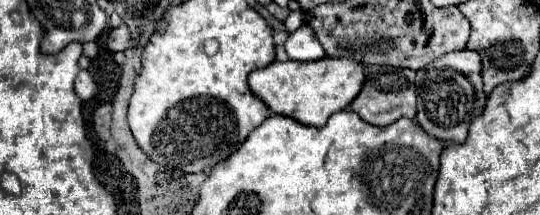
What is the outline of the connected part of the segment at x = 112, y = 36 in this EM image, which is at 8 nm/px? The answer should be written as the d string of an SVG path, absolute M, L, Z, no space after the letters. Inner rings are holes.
M125 23L109 33L107 47L109 47L113 53L117 53L117 51L125 51L129 45L131 45L131 33L129 33L129 27L127 27Z

